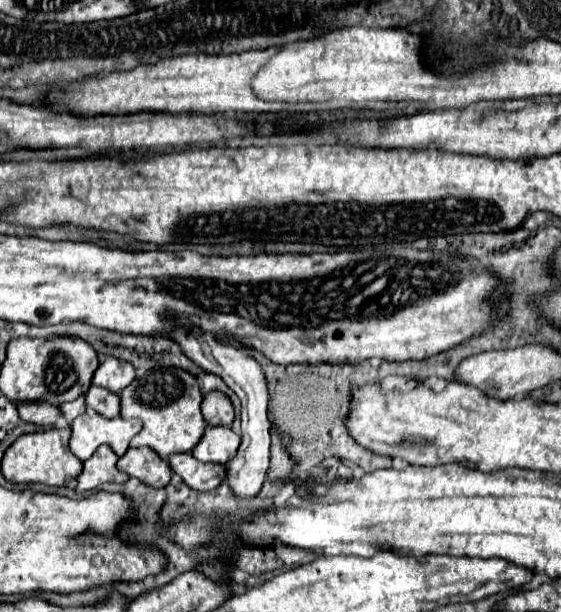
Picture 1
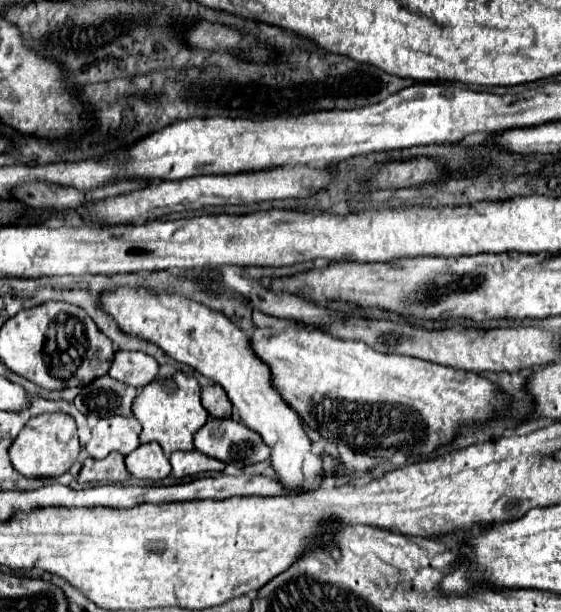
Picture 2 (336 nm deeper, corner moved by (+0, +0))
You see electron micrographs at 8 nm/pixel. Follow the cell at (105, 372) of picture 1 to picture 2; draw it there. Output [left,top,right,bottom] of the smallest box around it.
[109,351,159,387]

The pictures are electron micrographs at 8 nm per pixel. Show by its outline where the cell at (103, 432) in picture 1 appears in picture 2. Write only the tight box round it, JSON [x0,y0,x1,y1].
[85,417,141,459]

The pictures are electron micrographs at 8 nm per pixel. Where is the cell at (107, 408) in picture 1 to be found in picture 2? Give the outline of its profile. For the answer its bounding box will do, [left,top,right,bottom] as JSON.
[75,375,137,417]

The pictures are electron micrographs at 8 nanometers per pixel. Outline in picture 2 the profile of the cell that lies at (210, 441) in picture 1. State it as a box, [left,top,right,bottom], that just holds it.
[195,417,271,469]

